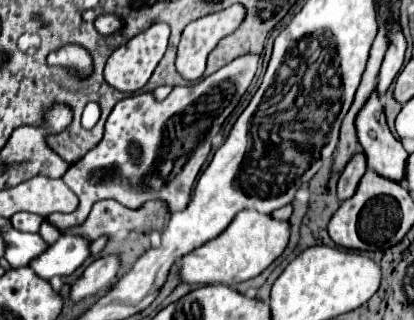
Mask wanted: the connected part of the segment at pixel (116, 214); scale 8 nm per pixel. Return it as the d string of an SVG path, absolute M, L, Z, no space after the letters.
M100 200L100 202L96 202L96 210L92 210L90 216L86 218L86 222L82 222L80 226L72 226L72 228L66 228L64 232L60 232L54 224L50 224L48 220L44 220L42 226L40 226L40 230L38 230L38 234L42 236L42 240L48 246L54 244L60 236L82 236L84 240L94 242L100 236L112 238L112 236L116 236L120 232L140 232L140 234L148 234L152 230L160 230L162 232L164 226L166 226L166 222L168 222L168 218L170 218L170 208L168 208L168 204L164 200L148 200L148 202L144 202L136 210L130 210L130 208L122 206L116 200Z

